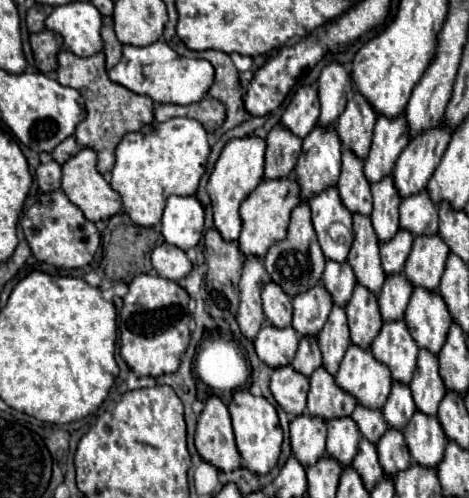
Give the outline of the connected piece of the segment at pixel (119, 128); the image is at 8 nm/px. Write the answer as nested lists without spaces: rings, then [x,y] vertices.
[[[62,50],[58,54],[56,74],[62,86],[70,86],[82,94],[86,118],[78,124],[74,136],[80,146],[92,148],[98,154],[98,172],[108,174],[114,168],[114,150],[122,136],[128,132],[138,132],[144,124],[150,124],[154,120],[154,102],[148,96],[134,94],[128,88],[112,82],[106,72],[104,52],[98,52],[90,58],[80,58],[70,50]]]

